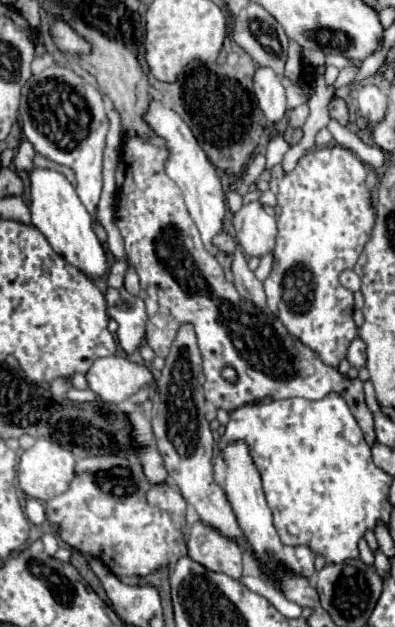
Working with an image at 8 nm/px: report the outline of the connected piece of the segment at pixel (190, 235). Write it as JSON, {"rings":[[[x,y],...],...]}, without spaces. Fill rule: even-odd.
{"rings":[[[134,135],[124,139],[124,147],[120,153],[118,161],[118,173],[116,173],[116,225],[124,237],[124,249],[126,249],[126,259],[116,261],[110,267],[108,273],[108,287],[124,287],[124,277],[130,267],[136,269],[140,277],[140,297],[146,303],[148,311],[148,323],[146,323],[146,343],[154,349],[156,355],[166,357],[168,349],[172,345],[172,339],[176,337],[176,331],[182,323],[192,323],[196,325],[196,335],[198,335],[198,347],[202,353],[204,361],[204,395],[208,401],[212,401],[216,407],[234,411],[236,407],[242,407],[246,403],[256,403],[262,399],[290,399],[290,397],[304,397],[310,401],[322,399],[328,393],[340,393],[344,401],[348,403],[352,415],[356,417],[364,439],[368,445],[376,443],[376,433],[374,433],[374,413],[368,409],[364,401],[364,391],[362,391],[362,381],[360,379],[348,379],[344,377],[336,367],[328,367],[322,361],[316,361],[314,357],[304,357],[302,355],[302,345],[292,339],[292,335],[286,331],[286,327],[272,315],[268,309],[258,309],[254,303],[248,301],[244,305],[242,297],[234,289],[232,283],[224,279],[224,271],[218,263],[216,257],[208,255],[204,251],[204,245],[200,241],[200,233],[196,225],[192,223],[192,217],[184,205],[180,187],[168,179],[164,171],[164,163],[168,159],[168,149],[166,147],[156,147],[148,143],[146,139]],[[224,363],[232,363],[236,367],[240,379],[236,385],[226,383],[220,377],[220,367]]]}

